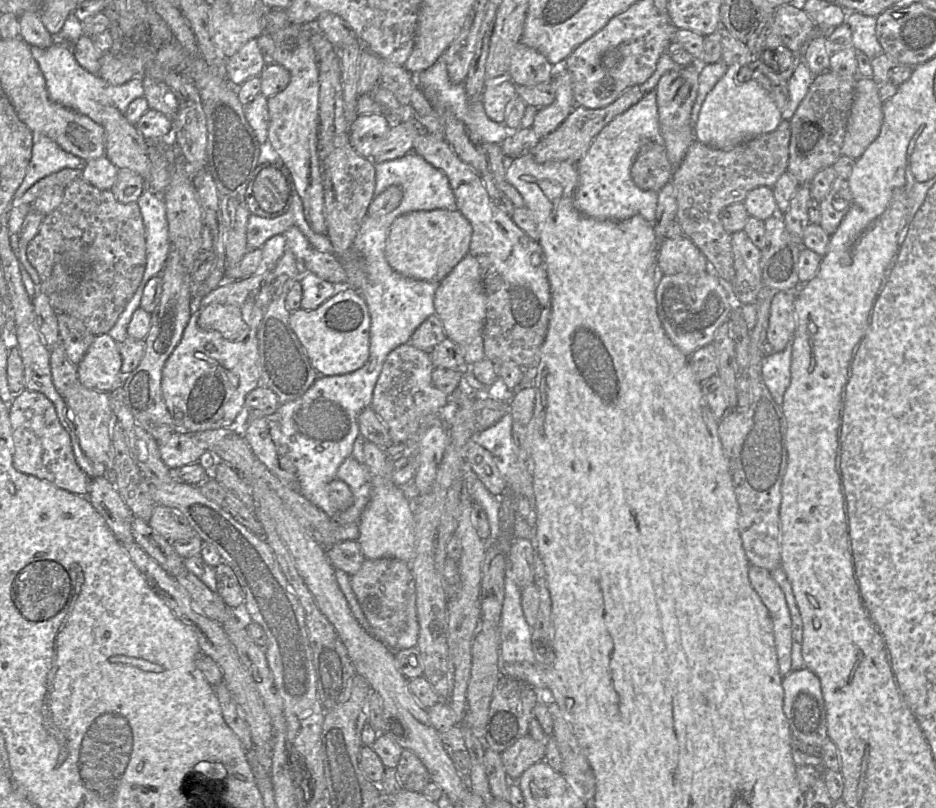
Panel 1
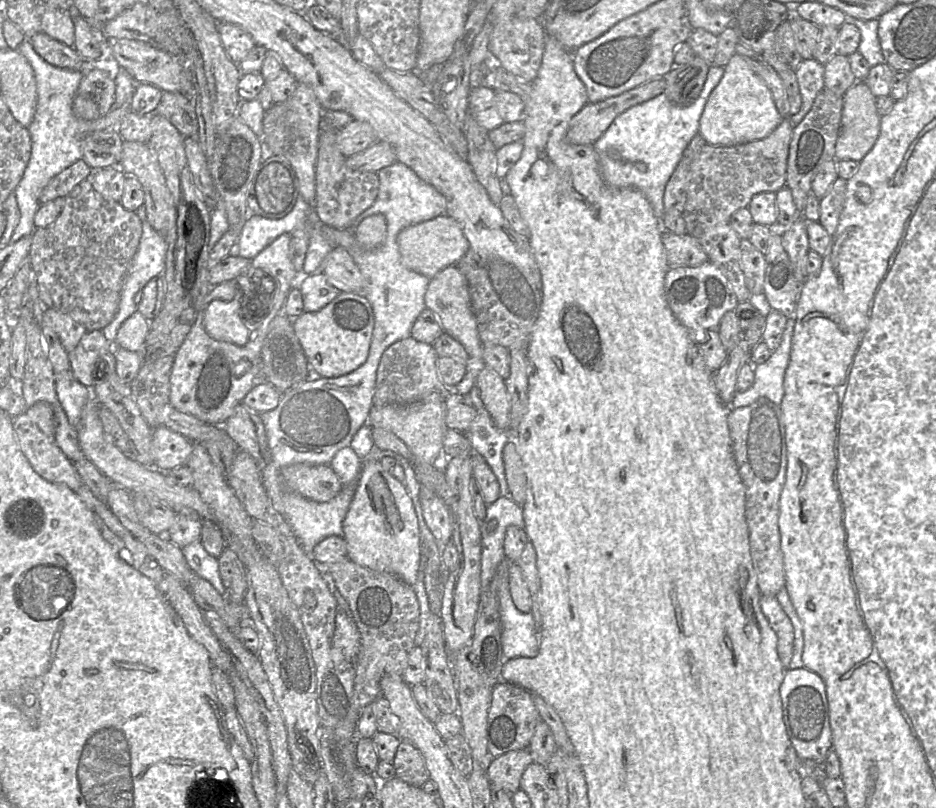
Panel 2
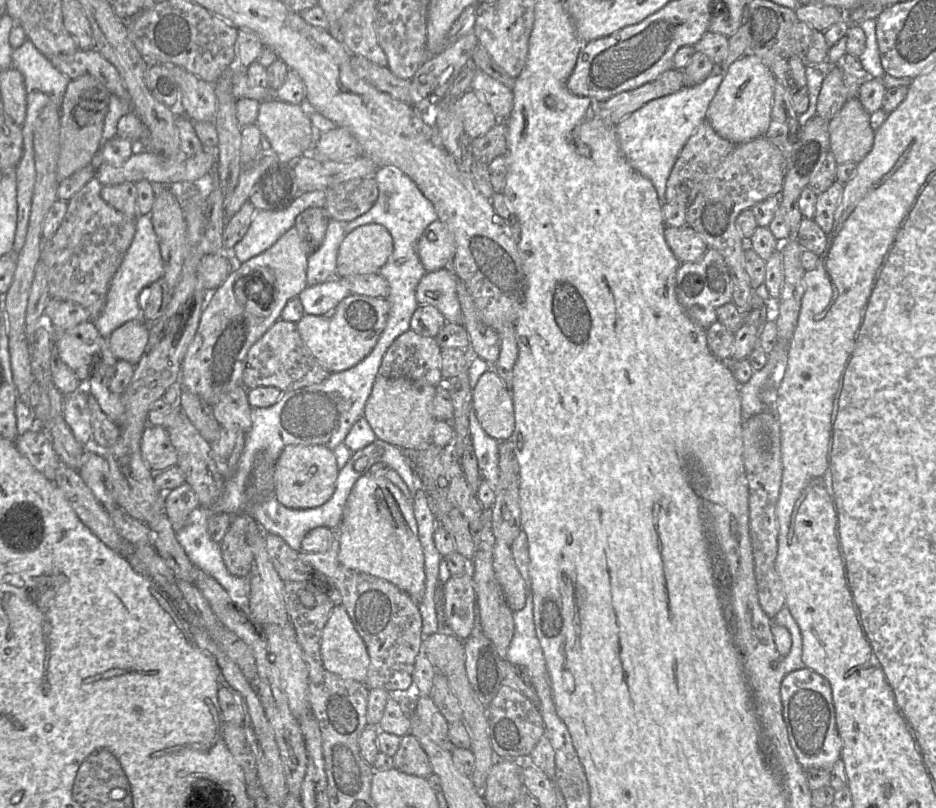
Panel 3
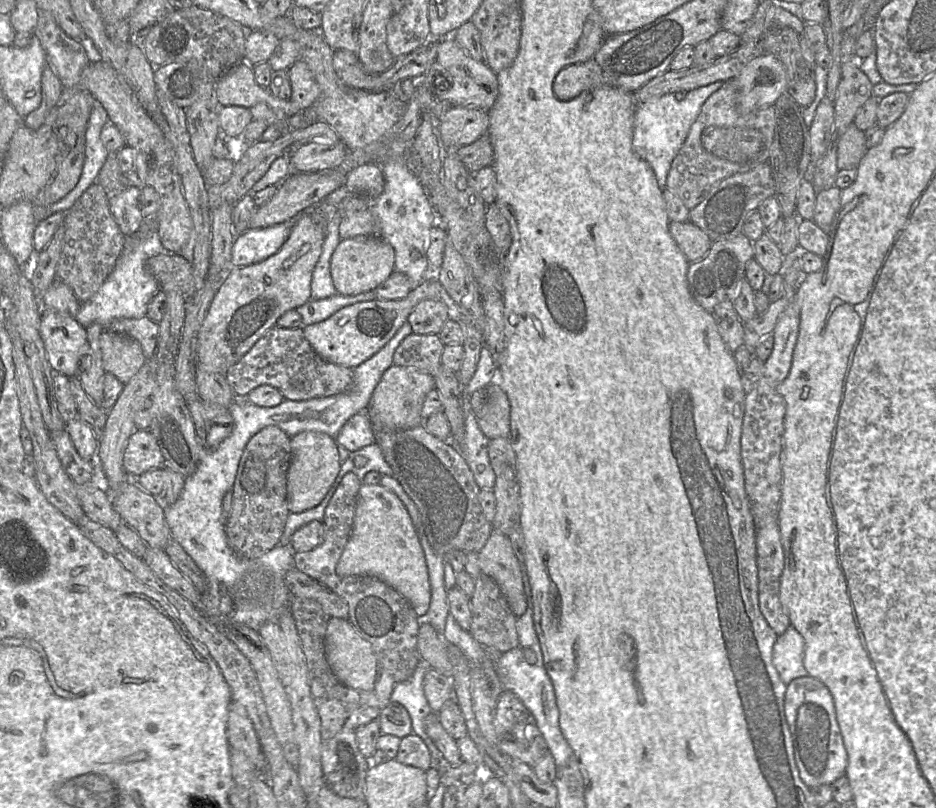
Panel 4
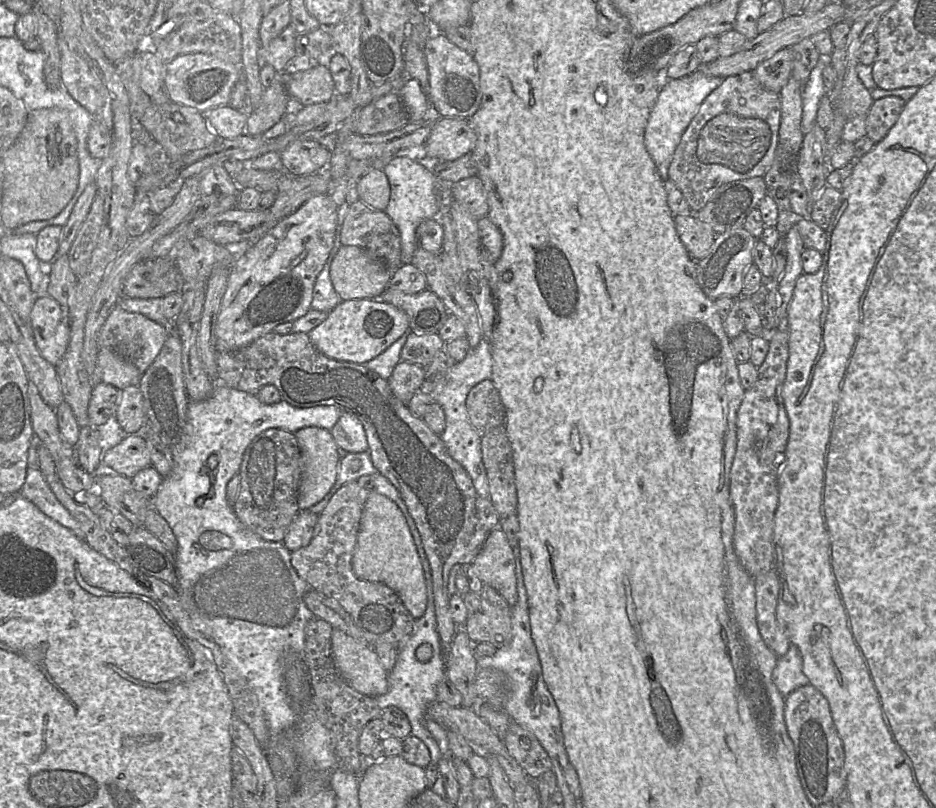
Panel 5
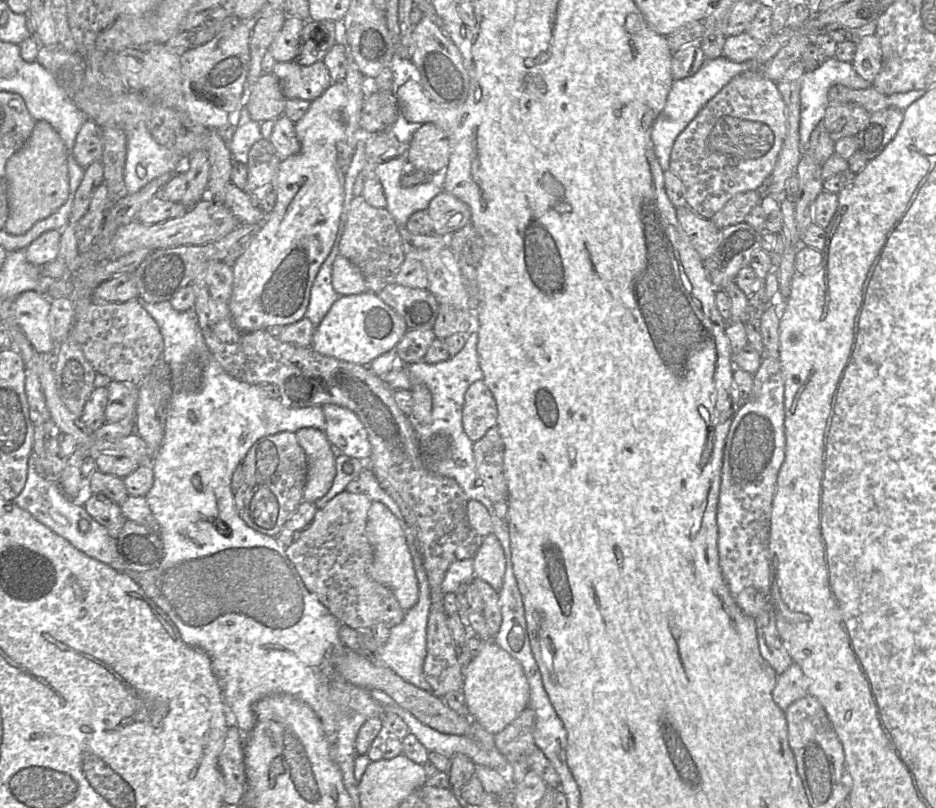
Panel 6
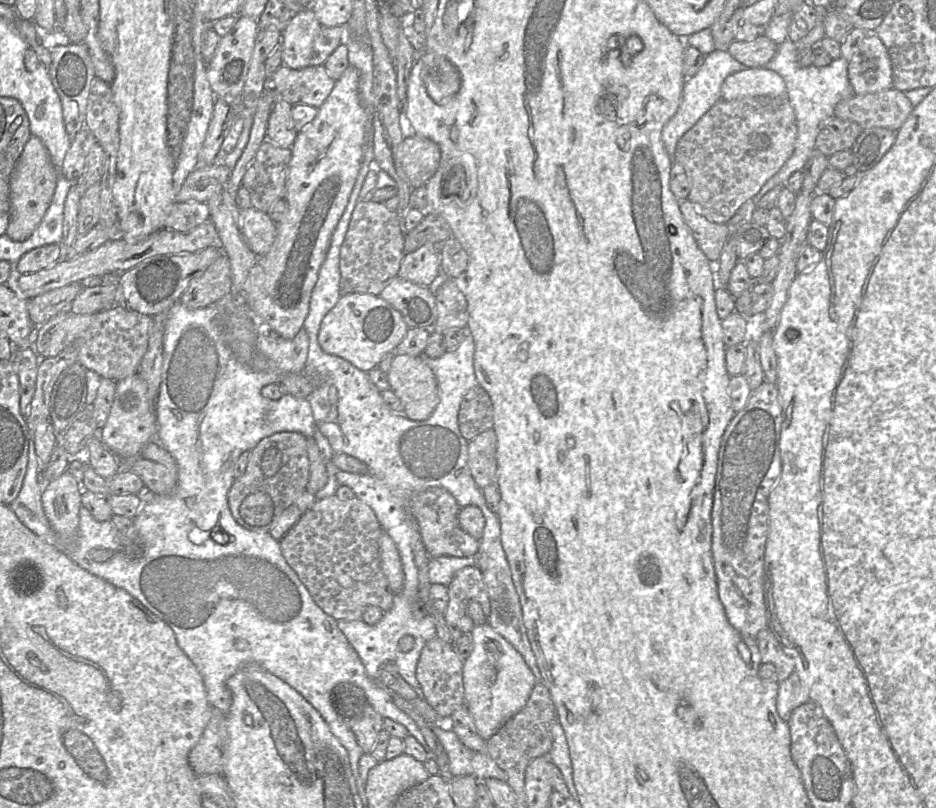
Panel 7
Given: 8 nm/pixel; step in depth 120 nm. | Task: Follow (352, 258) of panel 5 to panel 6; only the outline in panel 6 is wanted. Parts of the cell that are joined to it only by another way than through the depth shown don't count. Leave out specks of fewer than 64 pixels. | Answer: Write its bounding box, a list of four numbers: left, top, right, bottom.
[332,254,368,296]

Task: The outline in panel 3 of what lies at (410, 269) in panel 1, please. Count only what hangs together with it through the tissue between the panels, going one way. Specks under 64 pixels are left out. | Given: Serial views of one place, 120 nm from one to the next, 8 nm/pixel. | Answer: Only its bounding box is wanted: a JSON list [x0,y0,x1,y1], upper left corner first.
[417,219,455,272]

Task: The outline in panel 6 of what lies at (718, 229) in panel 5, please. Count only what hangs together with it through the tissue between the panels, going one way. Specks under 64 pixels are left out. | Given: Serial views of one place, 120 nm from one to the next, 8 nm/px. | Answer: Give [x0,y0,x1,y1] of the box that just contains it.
[711,190,761,229]

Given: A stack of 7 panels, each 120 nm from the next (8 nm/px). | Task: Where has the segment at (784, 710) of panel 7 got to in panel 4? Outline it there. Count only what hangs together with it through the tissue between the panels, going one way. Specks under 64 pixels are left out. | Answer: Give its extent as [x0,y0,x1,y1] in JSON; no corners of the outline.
[772,625,808,686]

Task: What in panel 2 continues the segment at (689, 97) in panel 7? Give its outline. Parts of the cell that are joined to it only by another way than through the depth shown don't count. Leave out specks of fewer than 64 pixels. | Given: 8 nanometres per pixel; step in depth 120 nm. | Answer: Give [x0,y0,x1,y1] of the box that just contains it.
[592,65,724,220]

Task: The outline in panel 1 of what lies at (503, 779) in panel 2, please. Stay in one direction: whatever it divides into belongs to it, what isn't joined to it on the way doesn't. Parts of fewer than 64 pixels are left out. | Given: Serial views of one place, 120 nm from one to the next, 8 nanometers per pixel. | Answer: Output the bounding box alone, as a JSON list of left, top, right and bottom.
[501,734,546,781]

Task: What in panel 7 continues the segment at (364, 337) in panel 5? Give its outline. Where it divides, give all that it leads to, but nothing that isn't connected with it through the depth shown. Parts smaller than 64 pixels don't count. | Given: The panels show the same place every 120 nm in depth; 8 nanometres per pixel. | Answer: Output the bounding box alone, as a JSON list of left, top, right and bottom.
[318,292,408,372]

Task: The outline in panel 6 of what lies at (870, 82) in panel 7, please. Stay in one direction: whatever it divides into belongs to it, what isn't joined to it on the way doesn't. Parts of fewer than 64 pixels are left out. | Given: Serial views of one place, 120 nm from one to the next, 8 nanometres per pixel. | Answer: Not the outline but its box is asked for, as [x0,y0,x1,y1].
[852,34,882,81]

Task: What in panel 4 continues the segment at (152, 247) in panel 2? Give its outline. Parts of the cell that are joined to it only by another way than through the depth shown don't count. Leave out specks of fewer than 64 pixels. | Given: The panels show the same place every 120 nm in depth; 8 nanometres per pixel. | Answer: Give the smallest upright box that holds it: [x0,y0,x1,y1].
[75,237,160,330]

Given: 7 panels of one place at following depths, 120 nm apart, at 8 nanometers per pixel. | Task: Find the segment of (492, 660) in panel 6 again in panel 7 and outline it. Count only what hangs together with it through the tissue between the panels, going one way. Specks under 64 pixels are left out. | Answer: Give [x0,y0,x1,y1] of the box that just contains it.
[463,623,536,741]

